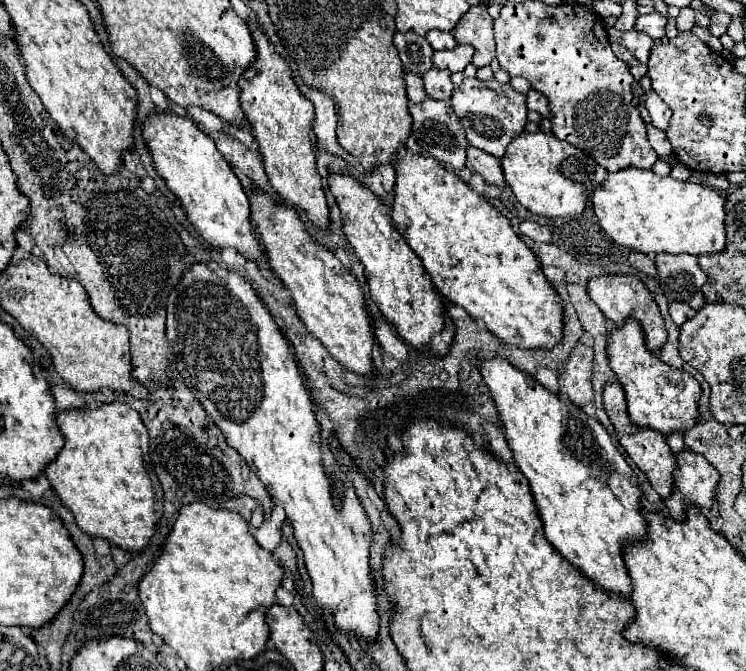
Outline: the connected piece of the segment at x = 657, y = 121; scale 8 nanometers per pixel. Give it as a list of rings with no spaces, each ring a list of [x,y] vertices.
[[[654,90],[646,92],[646,110],[650,112],[650,118],[652,118],[654,126],[658,126],[660,130],[668,128],[672,110],[664,104],[662,98],[658,98],[658,94],[654,94]]]

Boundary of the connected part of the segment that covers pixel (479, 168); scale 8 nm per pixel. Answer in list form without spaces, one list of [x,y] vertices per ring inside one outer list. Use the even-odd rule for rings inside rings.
[[[470,146],[468,148],[468,168],[478,172],[486,180],[486,184],[504,186],[504,174],[502,174],[500,160],[494,158],[492,154],[486,154],[484,150]]]

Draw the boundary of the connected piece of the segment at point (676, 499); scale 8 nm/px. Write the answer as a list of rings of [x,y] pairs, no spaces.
[[[684,448],[676,454],[678,470],[676,470],[676,484],[670,498],[664,500],[670,518],[676,522],[686,522],[686,508],[712,508],[714,504],[714,490],[720,482],[718,470],[706,462],[700,454]]]

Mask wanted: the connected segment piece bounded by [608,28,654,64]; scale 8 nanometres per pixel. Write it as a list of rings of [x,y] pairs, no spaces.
[[[608,28],[608,40],[626,46],[642,64],[648,62],[648,54],[650,54],[650,48],[654,44],[654,40],[644,32],[636,32],[636,30],[620,32],[618,28]]]

